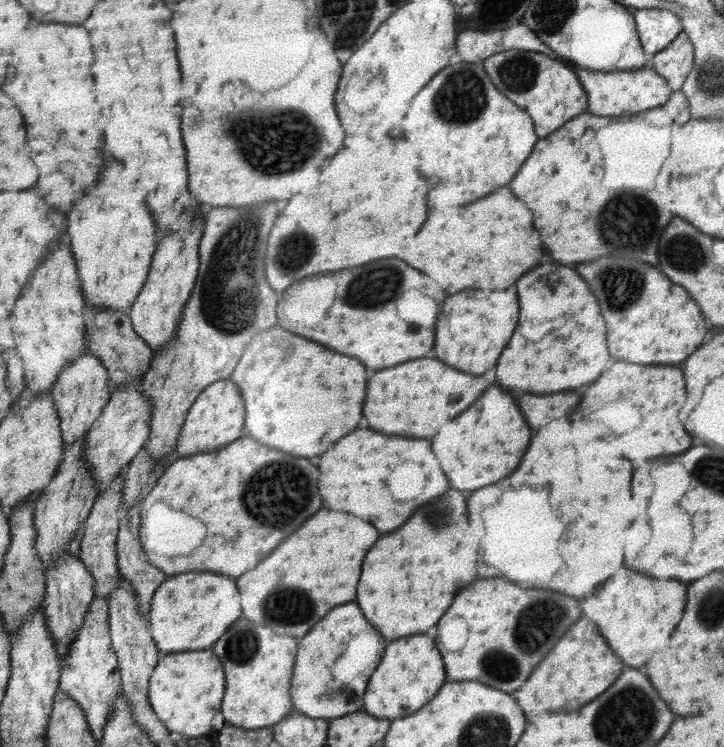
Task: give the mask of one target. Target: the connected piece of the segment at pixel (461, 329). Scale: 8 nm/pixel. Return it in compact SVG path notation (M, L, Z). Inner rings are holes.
M501 292L501 294L491 294L491 296L477 296L475 294L455 294L449 296L445 306L443 306L443 316L439 316L439 340L437 340L437 358L443 362L463 370L463 372L475 372L475 374L485 374L489 368L493 370L505 350L505 346L511 342L515 330L519 324L519 296L517 292Z

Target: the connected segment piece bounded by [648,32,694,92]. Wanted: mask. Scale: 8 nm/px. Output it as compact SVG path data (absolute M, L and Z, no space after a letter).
M685 32L675 36L669 46L653 56L649 56L649 67L663 75L671 92L678 91L691 71L694 62L693 45Z

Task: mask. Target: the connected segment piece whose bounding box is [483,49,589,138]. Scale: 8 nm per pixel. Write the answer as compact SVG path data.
M523 49L499 52L483 62L493 84L533 117L538 137L546 138L576 116L588 112L589 95L575 71L542 52Z

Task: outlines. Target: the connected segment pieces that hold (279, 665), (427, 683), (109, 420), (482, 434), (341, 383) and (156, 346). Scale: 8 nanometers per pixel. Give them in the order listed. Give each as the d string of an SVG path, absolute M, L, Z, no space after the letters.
M239 618L235 628L215 644L215 654L227 668L227 696L223 700L225 720L241 728L265 728L276 725L293 710L289 686L297 658L299 642L293 636L281 636L267 626Z
M409 636L391 642L387 646L387 656L383 656L383 664L379 666L379 672L371 678L369 690L367 690L367 712L379 718L405 718L413 716L417 710L421 710L427 702L431 702L441 686L445 684L445 664L443 656L429 636Z
M143 378L127 379L113 391L110 402L85 439L85 459L98 480L99 496L109 489L117 476L126 473L131 461L143 450L151 434L151 418L153 399L143 391Z
M513 396L513 400L481 400L479 398L467 412L463 412L463 416L451 418L441 428L437 428L437 434L431 436L431 450L441 460L443 472L451 480L453 488L477 490L477 488L495 484L495 482L503 480L505 476L511 476L517 470L517 466L521 464L521 460L531 444L531 438L533 438L531 426L527 424L527 418L523 416L515 396Z
M280 325L269 330L263 330L259 332L250 344L247 344L245 348L245 354L243 354L242 360L237 364L236 369L231 376L233 381L239 385L243 396L247 396L247 416L246 416L246 428L249 430L249 434L259 440L261 444L267 444L275 450L285 450L293 456L303 456L303 458L313 458L313 456L321 456L323 452L327 452L329 444L341 440L345 434L353 432L359 422L363 420L363 402L365 402L365 396L367 396L367 368L365 364L361 364L357 358L353 356L345 356L345 354L339 354L339 352L333 352L329 348L325 348L323 344L317 344L317 342L311 342L303 336L297 336L293 332L287 332L283 330Z
M199 202L189 210L189 214L191 218L183 220L183 226L191 226L199 222L199 228L193 229L183 238L180 238L179 232L171 232L159 242L146 286L129 308L135 331L147 340L155 352L159 352L159 349L163 349L163 345L175 339L181 325L183 309L187 306L187 301L191 300L200 272L200 243L205 232L207 216L203 212L203 204Z

